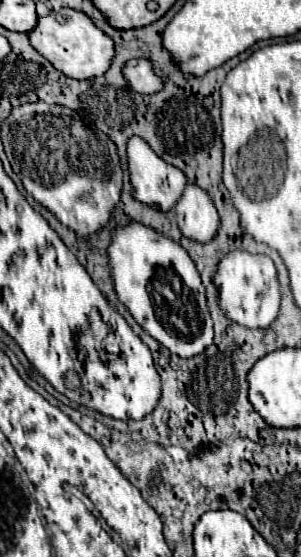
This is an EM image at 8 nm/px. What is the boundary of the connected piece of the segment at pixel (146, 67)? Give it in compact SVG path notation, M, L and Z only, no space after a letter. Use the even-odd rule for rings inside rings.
M131 59L123 69L133 91L157 93L163 89L163 77L155 71L149 59Z

